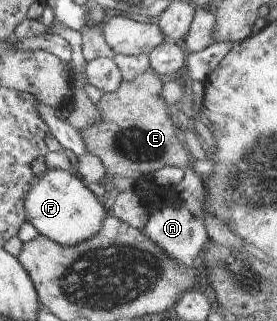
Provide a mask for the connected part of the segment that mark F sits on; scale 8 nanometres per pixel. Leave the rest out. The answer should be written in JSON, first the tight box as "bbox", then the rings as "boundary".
{"bbox":[24,167,108,247],"boundary":[[[50,167],[44,169],[40,177],[33,176],[32,185],[24,195],[24,216],[27,222],[38,234],[62,247],[82,243],[100,233],[102,221],[108,214],[107,205],[101,205],[76,174]]]}

